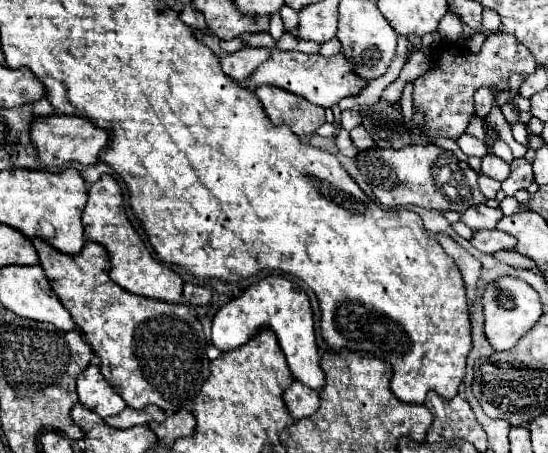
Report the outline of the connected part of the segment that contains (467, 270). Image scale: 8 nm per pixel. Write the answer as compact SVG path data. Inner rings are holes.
M438 234L436 236L438 242L442 244L442 248L446 250L448 256L452 256L452 260L456 262L460 274L462 274L462 280L466 284L466 292L468 292L468 300L470 302L476 302L478 298L478 280L480 280L480 274L482 274L482 264L480 260L476 260L472 254L468 254L462 246L458 246L450 236L446 234Z

